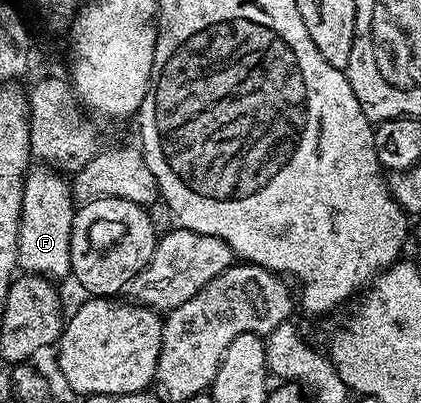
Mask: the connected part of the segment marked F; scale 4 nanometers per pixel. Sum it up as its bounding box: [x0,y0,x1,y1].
[18,166,76,280]

